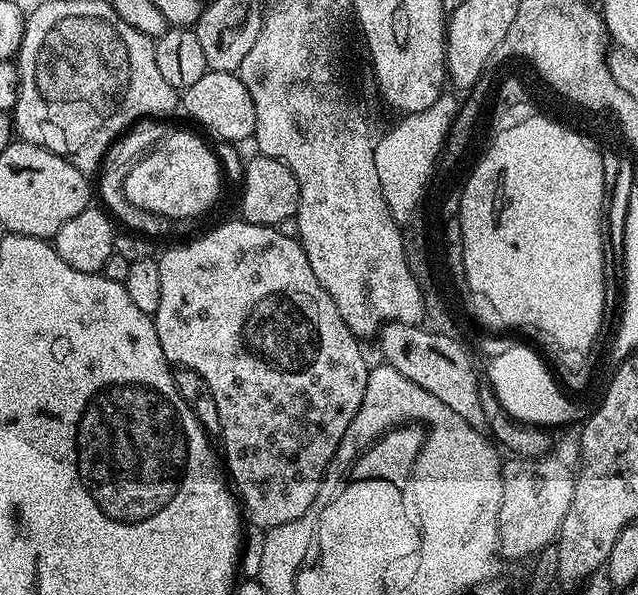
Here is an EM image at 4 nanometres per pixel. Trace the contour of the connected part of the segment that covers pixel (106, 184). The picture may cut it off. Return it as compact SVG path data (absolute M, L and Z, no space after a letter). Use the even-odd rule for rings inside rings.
M142 118L141 121L133 123L117 141L112 142L109 151L103 156L99 167L99 179L101 178L101 198L104 209L118 223L121 222L122 227L128 228L130 231L136 232L142 236L154 236L153 234L169 234L175 226L174 219L167 216L159 216L147 212L143 208L135 208L135 204L131 204L125 195L125 177L127 172L131 172L131 168L135 168L135 164L145 154L148 154L167 133L167 127L164 121L157 118Z

